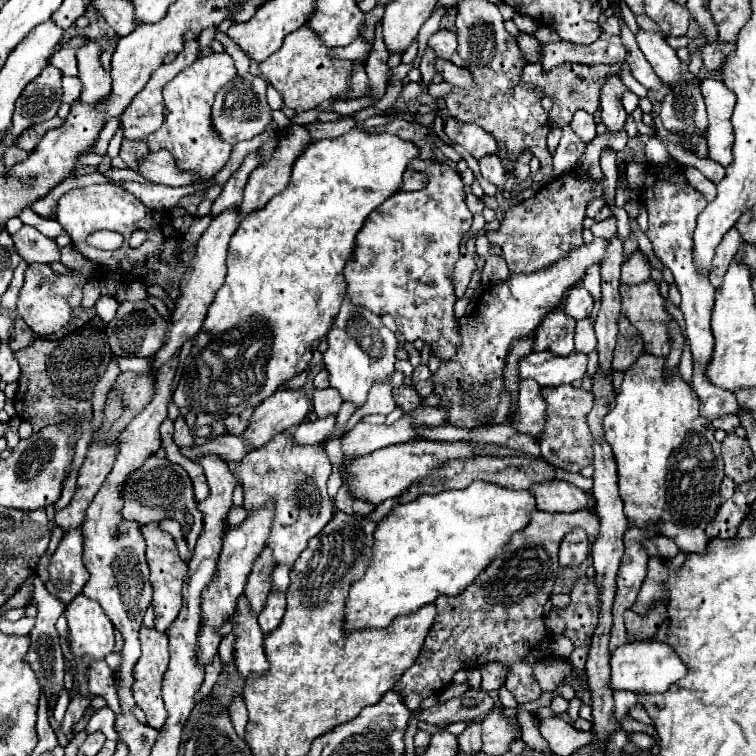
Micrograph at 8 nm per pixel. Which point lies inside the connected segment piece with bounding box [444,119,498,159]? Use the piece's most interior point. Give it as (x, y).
(479, 143)

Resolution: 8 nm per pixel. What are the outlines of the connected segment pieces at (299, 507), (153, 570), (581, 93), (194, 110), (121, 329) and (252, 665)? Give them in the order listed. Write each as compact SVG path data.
M280 433L272 443L244 455L240 463L244 463L244 467L236 467L236 475L244 479L244 507L254 513L264 507L268 499L274 501L276 515L266 545L272 549L276 563L292 565L308 547L308 541L332 519L332 503L326 493L332 465L326 451L322 447L300 445L292 435Z
M158 523L144 525L142 535L146 541L146 563L150 567L150 583L154 589L154 595L152 595L154 623L156 623L156 631L164 633L170 627L170 623L176 619L182 607L182 583L184 583L184 575L188 573L188 565L182 559L178 559L178 549L172 535L164 533L158 527Z
M530 63L524 67L522 79L536 83L540 89L544 89L544 95L550 95L554 99L554 107L550 109L550 125L552 127L564 127L570 125L572 115L578 109L584 109L586 113L594 115L598 107L598 95L604 79L608 75L620 75L620 65L576 65L576 63L562 63L552 67L550 71L544 71L540 63Z
M228 53L198 57L164 87L164 123L146 139L150 151L168 149L174 155L180 171L196 175L204 185L210 185L214 181L216 173L226 165L232 151L232 145L216 135L210 111L216 91L226 85L234 75L236 67Z
M138 301L138 303L120 303L116 317L106 325L106 335L108 343L114 355L118 357L152 357L156 351L162 347L164 333L166 333L168 321L156 313L156 309L148 301Z
M246 595L240 597L236 615L232 615L232 631L236 631L236 667L242 677L252 673L266 673L268 661L264 655L264 633L256 621L256 615L248 611Z

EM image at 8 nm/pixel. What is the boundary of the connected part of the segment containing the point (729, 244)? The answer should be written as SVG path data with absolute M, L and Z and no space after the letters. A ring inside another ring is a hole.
M730 229L722 243L716 247L716 255L712 259L712 271L710 271L710 283L720 289L720 283L724 279L724 271L728 271L728 265L730 261L734 259L738 247L742 245L742 239L740 239L740 233L736 229Z

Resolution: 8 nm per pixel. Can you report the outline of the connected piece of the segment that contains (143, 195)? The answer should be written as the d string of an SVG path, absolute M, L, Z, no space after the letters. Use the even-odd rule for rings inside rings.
M122 181L120 183L126 191L130 191L134 197L138 197L146 207L150 209L160 209L160 211L168 211L172 209L180 197L198 191L202 189L204 185L184 185L184 187L168 187L168 185L154 185L154 183L148 183L148 185L142 185L142 183L134 183L134 181Z

